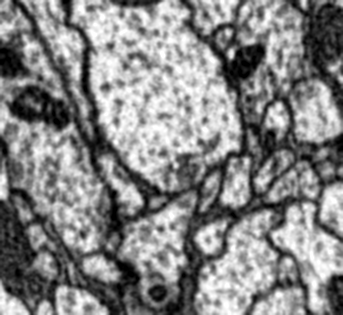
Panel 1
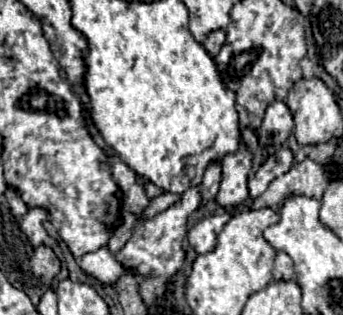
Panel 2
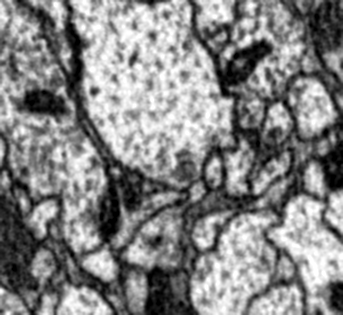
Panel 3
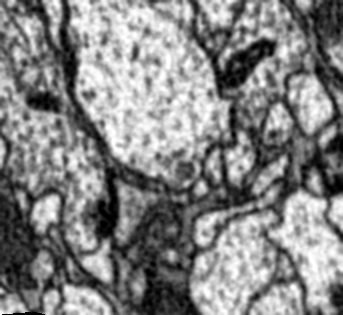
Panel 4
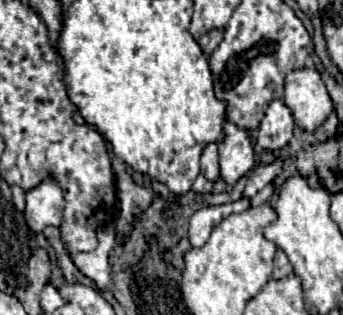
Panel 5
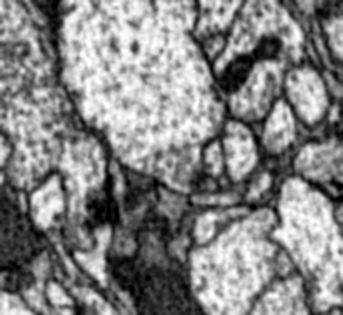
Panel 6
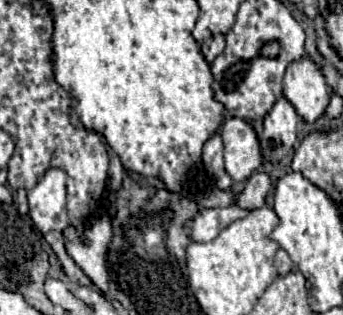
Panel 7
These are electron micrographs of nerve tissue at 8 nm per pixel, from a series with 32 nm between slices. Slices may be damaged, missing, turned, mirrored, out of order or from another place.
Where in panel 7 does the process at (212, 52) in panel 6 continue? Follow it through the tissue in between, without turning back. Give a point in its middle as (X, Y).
(214, 46)

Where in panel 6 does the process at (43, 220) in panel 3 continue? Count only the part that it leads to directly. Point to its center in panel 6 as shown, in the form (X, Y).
(47, 204)

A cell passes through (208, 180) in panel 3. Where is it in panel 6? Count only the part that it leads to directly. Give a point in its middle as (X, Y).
(213, 155)

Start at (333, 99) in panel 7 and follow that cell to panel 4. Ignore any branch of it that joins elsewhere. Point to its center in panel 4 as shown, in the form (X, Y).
(329, 136)

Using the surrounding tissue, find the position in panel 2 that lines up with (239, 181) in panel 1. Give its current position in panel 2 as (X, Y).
(235, 182)

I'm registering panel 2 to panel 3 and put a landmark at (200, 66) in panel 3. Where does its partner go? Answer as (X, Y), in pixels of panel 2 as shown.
(198, 67)

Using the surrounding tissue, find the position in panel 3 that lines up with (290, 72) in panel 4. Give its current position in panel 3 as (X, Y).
(290, 72)

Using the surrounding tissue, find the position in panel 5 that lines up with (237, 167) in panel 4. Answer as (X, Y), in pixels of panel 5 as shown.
(232, 167)

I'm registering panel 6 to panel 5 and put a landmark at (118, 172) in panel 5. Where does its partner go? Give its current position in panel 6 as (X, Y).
(113, 173)

